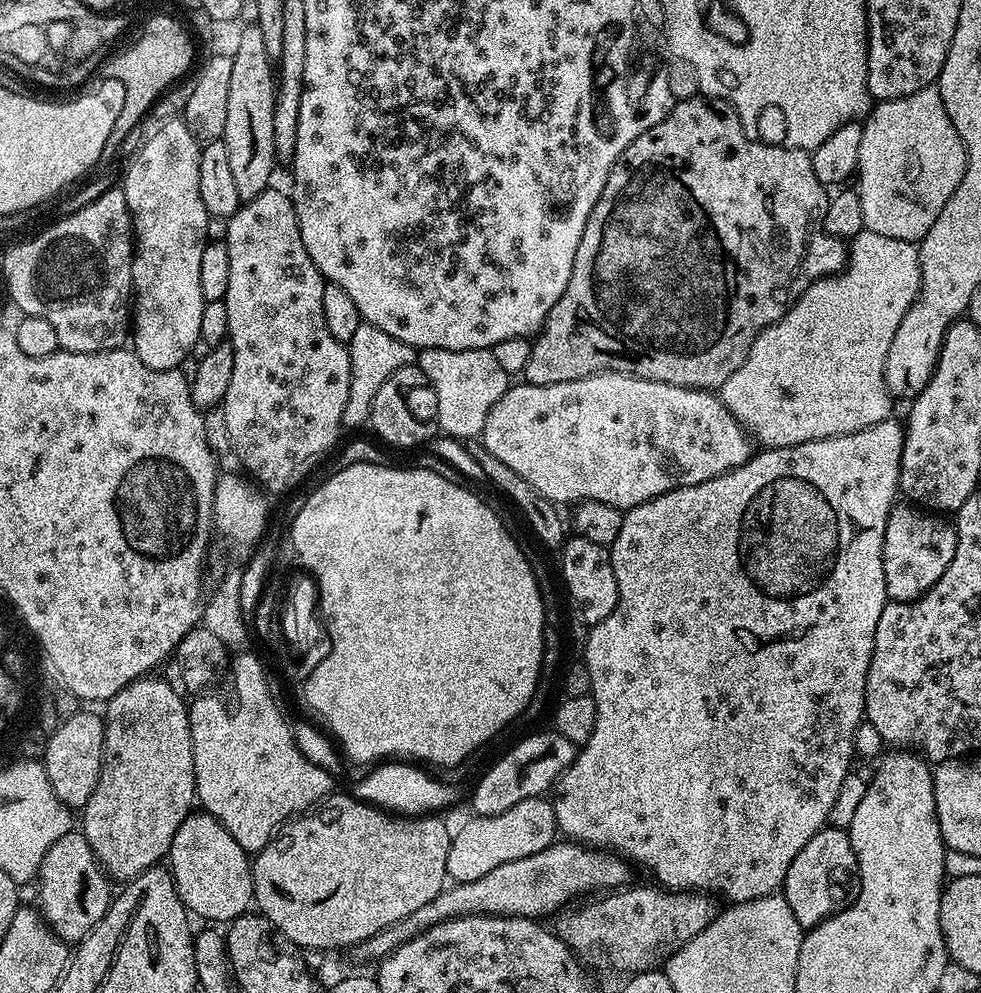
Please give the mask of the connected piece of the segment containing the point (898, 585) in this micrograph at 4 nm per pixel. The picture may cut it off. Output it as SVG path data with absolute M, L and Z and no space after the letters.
M908 502L893 507L884 535L884 573L889 601L917 600L942 578L956 549L956 529L944 520L947 519Z

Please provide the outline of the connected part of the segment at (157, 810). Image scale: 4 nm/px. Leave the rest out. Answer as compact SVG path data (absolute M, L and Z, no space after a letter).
M141 678L133 680L132 683L107 701L106 708L108 713L103 713L104 721L104 761L100 767L100 777L98 786L94 786L94 794L85 802L82 815L84 815L84 825L82 831L84 836L90 842L92 853L100 861L101 868L108 873L113 881L127 882L142 875L148 869L157 867L169 855L171 843L174 840L174 834L178 831L178 826L189 813L193 811L194 801L196 800L196 779L194 778L194 754L192 753L192 739L190 738L190 722L188 721L189 705L184 704L184 700L167 684L164 680L152 680L153 678Z

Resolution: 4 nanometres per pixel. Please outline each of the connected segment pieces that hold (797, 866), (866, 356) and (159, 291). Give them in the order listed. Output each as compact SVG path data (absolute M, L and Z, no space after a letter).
M843 827L821 828L802 850L798 850L798 858L790 862L790 870L786 870L786 878L782 885L782 895L790 902L790 910L794 910L794 918L798 918L800 927L807 930L817 928L829 916L841 911L849 899L848 887L853 887L857 875L856 855L847 831Z
M862 231L853 236L848 248L848 262L844 269L831 276L823 276L816 280L794 302L792 309L788 311L778 322L774 322L768 328L763 328L754 338L754 346L750 346L750 354L746 354L746 362L726 378L724 387L719 389L718 395L723 400L726 410L734 414L734 418L744 427L745 432L753 441L761 440L765 449L789 448L802 442L814 442L822 438L834 438L842 434L854 434L858 430L866 430L878 422L889 419L893 415L892 404L894 398L888 392L884 371L886 370L886 354L890 354L890 342L894 342L894 333L898 331L898 325L906 310L916 301L920 293L920 249L910 241L899 241L898 238L888 238L883 234L870 231Z
M183 119L168 120L144 145L132 160L122 187L128 213L132 216L134 251L132 254L132 294L134 307L130 320L134 327L130 332L130 344L137 358L150 370L180 368L192 347L201 343L200 329L205 306L202 294L200 265L202 250L209 243L206 234L208 211L202 206L202 190L198 190L198 166L201 141L188 129Z

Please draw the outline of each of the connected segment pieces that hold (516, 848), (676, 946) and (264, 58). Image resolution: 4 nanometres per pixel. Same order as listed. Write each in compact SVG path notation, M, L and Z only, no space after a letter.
M547 799L523 800L518 806L510 806L497 816L473 815L460 829L452 832L450 858L446 858L449 873L479 874L502 866L502 862L514 862L538 850L546 850L557 839L558 829L554 810Z
M660 886L636 887L612 890L565 907L555 917L556 935L593 969L609 968L623 974L654 972L663 969L664 963L678 954L694 934L702 934L718 914L717 897L707 892L665 890Z
M255 22L242 30L238 50L232 55L230 66L229 105L226 106L226 130L223 142L230 157L230 174L238 189L241 202L258 198L273 183L272 167L278 161L274 148L274 108L277 77L274 62L266 54L266 42L262 42L262 30Z

